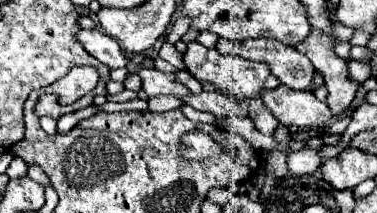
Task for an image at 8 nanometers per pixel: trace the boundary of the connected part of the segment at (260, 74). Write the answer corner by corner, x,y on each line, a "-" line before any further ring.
198,41
188,43
188,51
184,53
184,63
194,79
200,83
212,83
218,91
230,93
232,99
238,101
238,117
248,117
250,107
248,101
254,97
260,97
264,91
264,83
270,77
270,69
266,63
254,63
242,57
232,57
232,55
220,55
218,49
208,49
200,45

